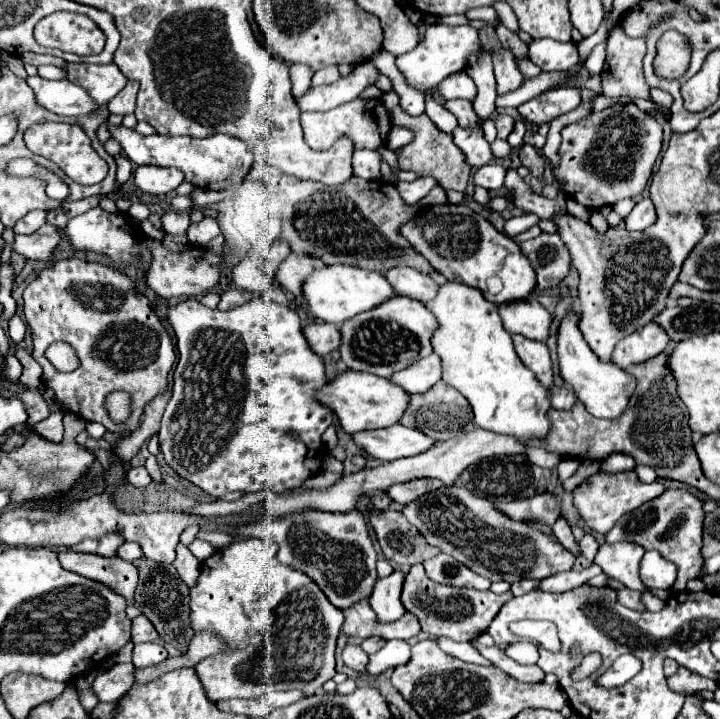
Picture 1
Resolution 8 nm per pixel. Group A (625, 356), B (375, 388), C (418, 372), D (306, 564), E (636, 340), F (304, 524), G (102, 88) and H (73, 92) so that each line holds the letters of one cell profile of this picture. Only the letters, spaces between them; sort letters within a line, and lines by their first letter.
A E
B
C
D F
G
H

